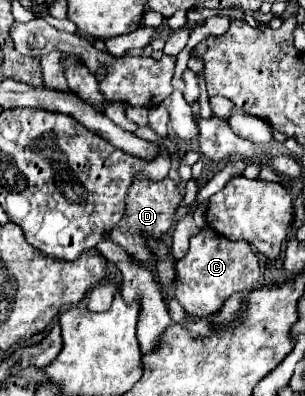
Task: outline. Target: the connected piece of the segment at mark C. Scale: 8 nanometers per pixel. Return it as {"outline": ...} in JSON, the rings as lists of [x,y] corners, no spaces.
{"outline":[[[202,228],[192,240],[188,254],[176,262],[178,272],[178,288],[176,298],[186,308],[186,312],[192,312],[192,316],[210,316],[216,314],[224,302],[234,292],[250,292],[256,288],[260,278],[260,266],[254,250],[248,242],[232,242],[216,232],[212,228]]]}

